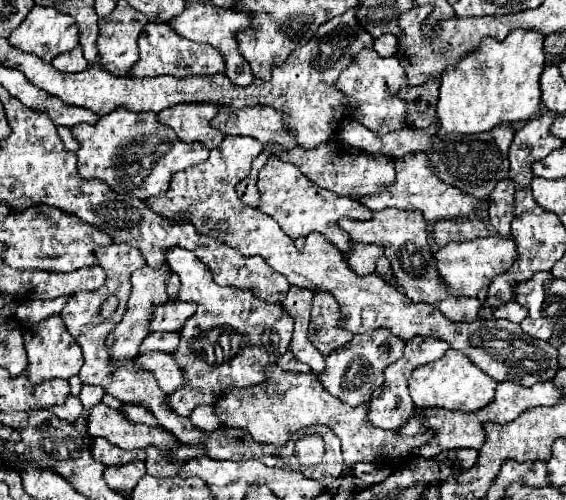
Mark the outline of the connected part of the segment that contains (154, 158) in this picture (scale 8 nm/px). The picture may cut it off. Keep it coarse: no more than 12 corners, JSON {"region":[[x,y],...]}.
{"region":[[154,113],[76,125],[78,175],[142,201],[208,159]]}

